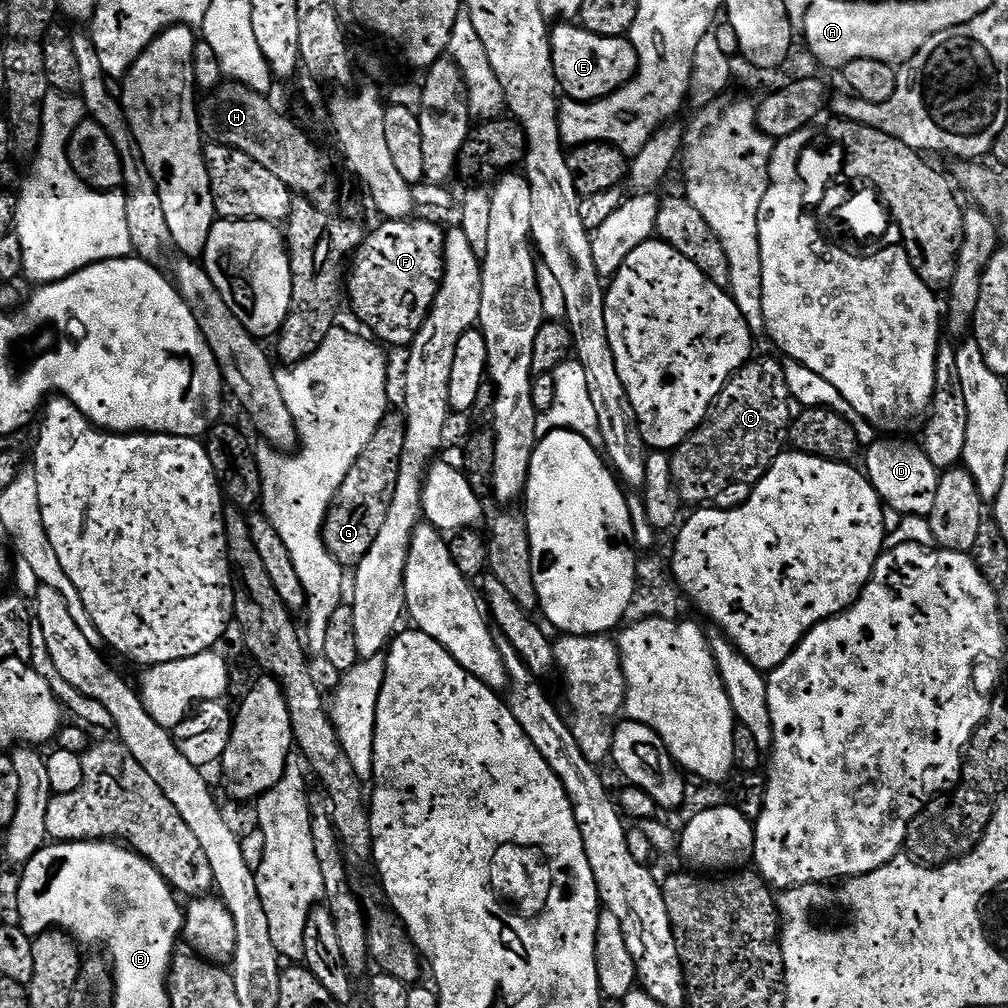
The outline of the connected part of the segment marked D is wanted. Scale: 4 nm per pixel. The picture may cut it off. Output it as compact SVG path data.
M878 438L867 445L863 453L863 471L887 507L901 512L903 517L922 516L927 518L934 510L934 497L938 495L941 469L926 458L919 443L911 444L908 438Z

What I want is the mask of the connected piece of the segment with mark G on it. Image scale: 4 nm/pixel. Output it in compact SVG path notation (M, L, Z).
M403 415L384 416L378 430L374 430L374 438L370 438L366 450L358 454L354 466L350 466L346 474L346 482L342 482L332 500L332 507L324 519L324 545L345 569L355 569L362 558L366 558L370 546L374 546L374 538L378 538L378 530L382 530L382 522L386 522L386 514L390 514L390 502L398 486L398 470L405 446Z

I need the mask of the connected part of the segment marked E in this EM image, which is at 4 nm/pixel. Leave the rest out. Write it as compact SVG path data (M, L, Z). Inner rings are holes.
M560 22L551 29L552 37L552 61L554 62L554 74L559 91L567 99L583 100L591 102L600 100L617 92L623 84L629 84L640 69L640 59L634 50L631 40L622 36L603 36L588 32L576 22Z

